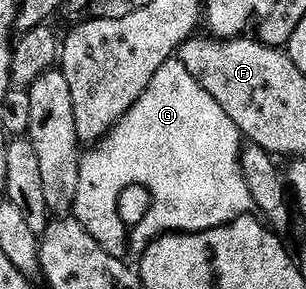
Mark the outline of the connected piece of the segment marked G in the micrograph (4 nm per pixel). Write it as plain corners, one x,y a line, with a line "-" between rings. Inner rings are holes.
166,65
163,69
159,69
159,73
155,73
155,77
151,81
151,85
147,85
143,97
139,97
137,104
114,125
112,131
100,143
82,154
81,172
79,173
79,193
75,199
72,214
83,225
83,229
87,229
87,233
91,233
91,237
95,237
95,241
99,241
99,245
103,245
103,249
107,249
107,253
111,253
116,259
125,259
127,255
125,253
127,228
120,217
121,191
127,189
127,185
143,185
147,188
153,197
154,208
158,212
161,210
163,218
169,219
168,230
170,232
192,233
194,231
210,231
213,227
222,227
224,223
234,223
239,217
248,215
254,210
252,193
247,187
247,181
244,180
244,171
241,168
242,150
242,133
235,125
235,121
231,121
231,117
227,117
227,113
223,113
219,101
215,101
215,97
211,97
211,93
207,93
207,89
203,89
203,85
199,85
199,81
195,81
195,77
191,77
191,73
187,73
185,67

